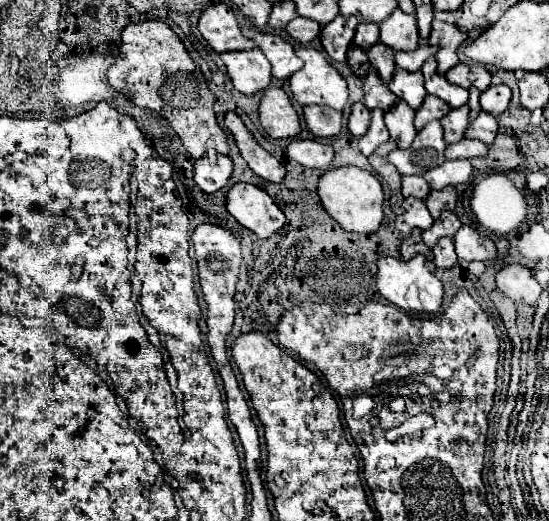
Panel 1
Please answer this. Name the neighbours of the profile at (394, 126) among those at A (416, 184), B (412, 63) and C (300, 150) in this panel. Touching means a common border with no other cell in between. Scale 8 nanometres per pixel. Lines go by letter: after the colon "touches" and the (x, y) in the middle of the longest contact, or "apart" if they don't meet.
A: apart
B: apart
C: apart

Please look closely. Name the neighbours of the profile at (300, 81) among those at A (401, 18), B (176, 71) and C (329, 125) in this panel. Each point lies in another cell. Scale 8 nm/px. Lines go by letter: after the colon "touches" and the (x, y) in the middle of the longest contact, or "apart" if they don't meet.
A: apart
B: apart
C: touches (323, 105)

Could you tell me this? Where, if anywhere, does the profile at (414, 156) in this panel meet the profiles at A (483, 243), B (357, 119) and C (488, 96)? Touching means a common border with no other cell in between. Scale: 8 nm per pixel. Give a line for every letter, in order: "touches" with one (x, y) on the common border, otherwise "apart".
A: apart
B: apart
C: apart

